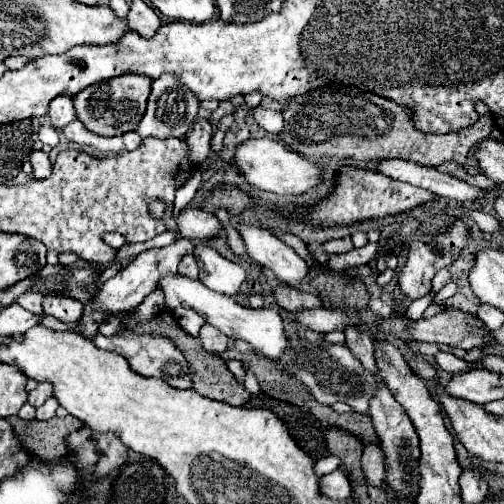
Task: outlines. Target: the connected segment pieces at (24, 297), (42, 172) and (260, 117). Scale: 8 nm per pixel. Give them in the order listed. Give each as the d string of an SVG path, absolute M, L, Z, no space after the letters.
M24 292L18 296L16 300L22 308L26 308L28 312L34 312L34 314L42 314L42 294L36 294L36 292Z
M32 152L30 154L30 162L32 162L32 178L40 180L40 178L48 178L52 174L52 160L48 158L46 152Z
M256 106L256 108L252 110L252 116L254 116L254 120L256 120L266 132L276 134L276 132L280 132L280 128L284 128L282 114L276 112L276 110L268 110L268 108L264 108L264 106Z

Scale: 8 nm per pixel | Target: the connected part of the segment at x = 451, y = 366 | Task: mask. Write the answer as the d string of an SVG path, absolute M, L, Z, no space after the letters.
M438 352L436 354L436 366L440 370L446 370L446 372L466 372L468 368L474 368L472 364L456 358L454 354L448 354L448 352Z

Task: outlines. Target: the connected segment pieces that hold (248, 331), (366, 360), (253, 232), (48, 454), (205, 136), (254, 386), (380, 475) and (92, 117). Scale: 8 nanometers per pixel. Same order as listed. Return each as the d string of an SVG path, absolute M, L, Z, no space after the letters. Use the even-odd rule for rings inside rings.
M172 274L168 278L162 278L156 288L162 290L166 308L170 308L170 310L174 310L178 306L190 308L190 310L198 312L200 316L204 316L208 320L208 324L216 326L222 334L226 334L230 338L242 338L242 340L250 342L254 352L258 352L258 354L262 354L270 360L284 354L286 348L288 348L288 338L286 338L286 332L284 332L284 326L282 326L282 318L280 318L278 310L274 310L274 308L254 310L254 308L248 308L248 306L240 306L234 298L228 298L224 294L216 294L214 290L204 288L202 282L180 276L180 274Z
M350 326L346 330L346 344L350 346L352 354L364 364L364 368L368 368L370 372L378 372L376 370L376 360L374 360L374 348L372 348L372 336L360 328L360 326Z
M238 222L236 230L250 258L254 258L260 266L270 268L284 284L296 288L300 286L300 282L308 274L308 266L290 246L286 246L268 230L246 222Z
M12 416L8 418L8 422L12 424L14 432L22 440L24 448L40 460L60 460L62 456L66 456L68 434L84 426L84 422L72 416L66 416L66 418L54 416L52 420L44 420L44 422L22 420L18 416Z
M196 120L192 130L186 136L186 144L190 148L188 158L192 158L192 162L196 162L196 166L200 166L210 152L210 140L212 140L212 126L208 120Z
M243 364L243 368L245 370L245 379L244 386L251 393L251 395L256 396L261 392L260 385L255 377L255 375L250 372L248 366Z
M368 444L364 448L364 454L360 458L360 466L362 466L364 478L370 486L376 486L376 488L384 486L384 456L374 444Z
M122 74L120 78L92 84L72 98L78 120L98 136L122 136L132 132L146 112L150 86L152 78L144 78L144 74Z

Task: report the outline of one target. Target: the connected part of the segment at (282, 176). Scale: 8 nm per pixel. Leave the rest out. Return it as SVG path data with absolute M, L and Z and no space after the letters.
M262 138L262 140L246 140L244 144L240 144L236 148L236 166L240 168L240 172L244 174L242 178L258 188L258 190L266 190L266 192L274 192L280 196L300 196L304 192L308 192L310 188L314 188L316 184L322 182L322 172L316 166L316 162L288 150L282 142L270 140L270 138Z

